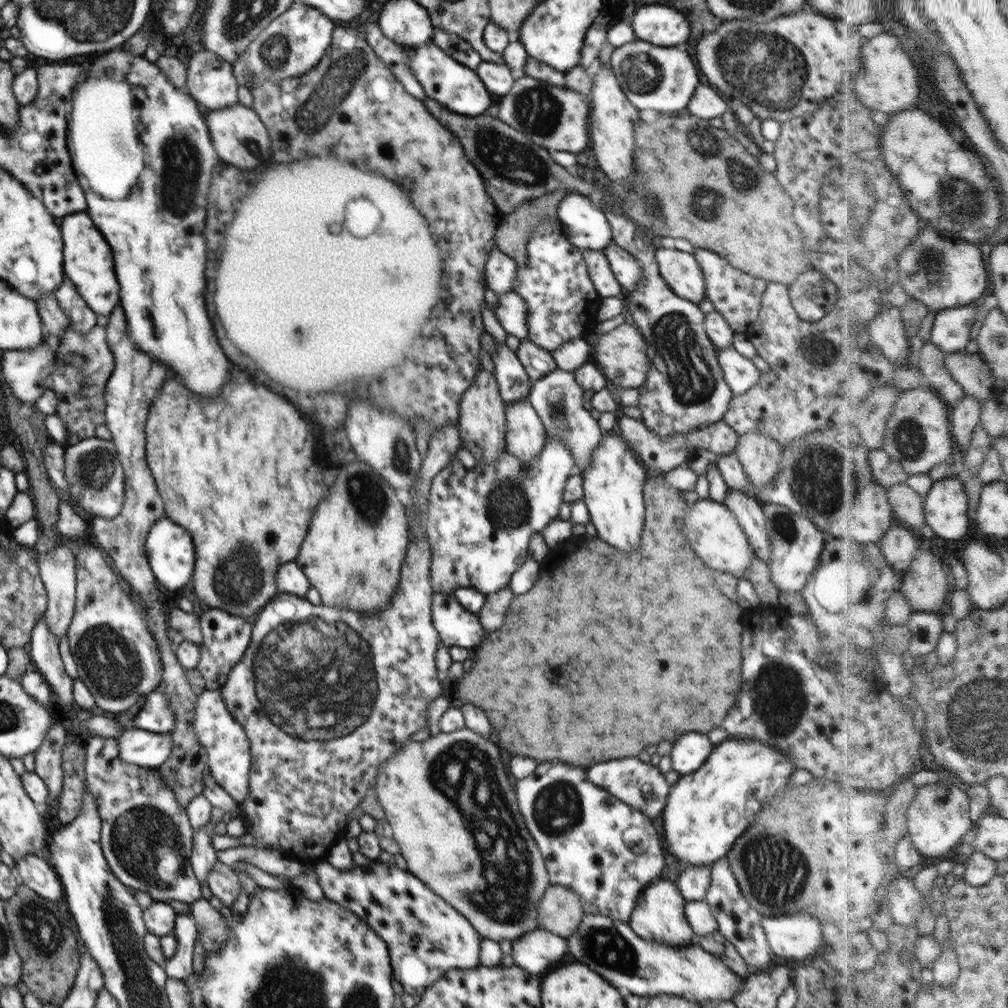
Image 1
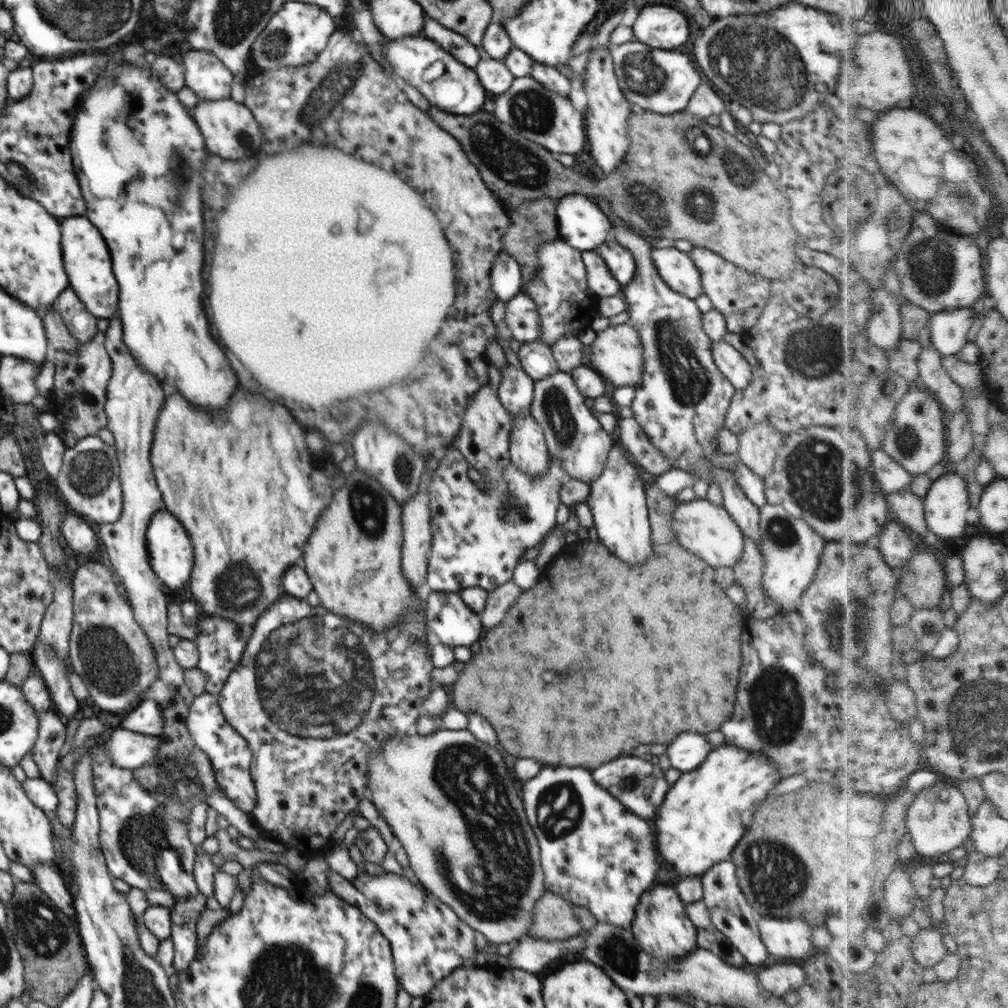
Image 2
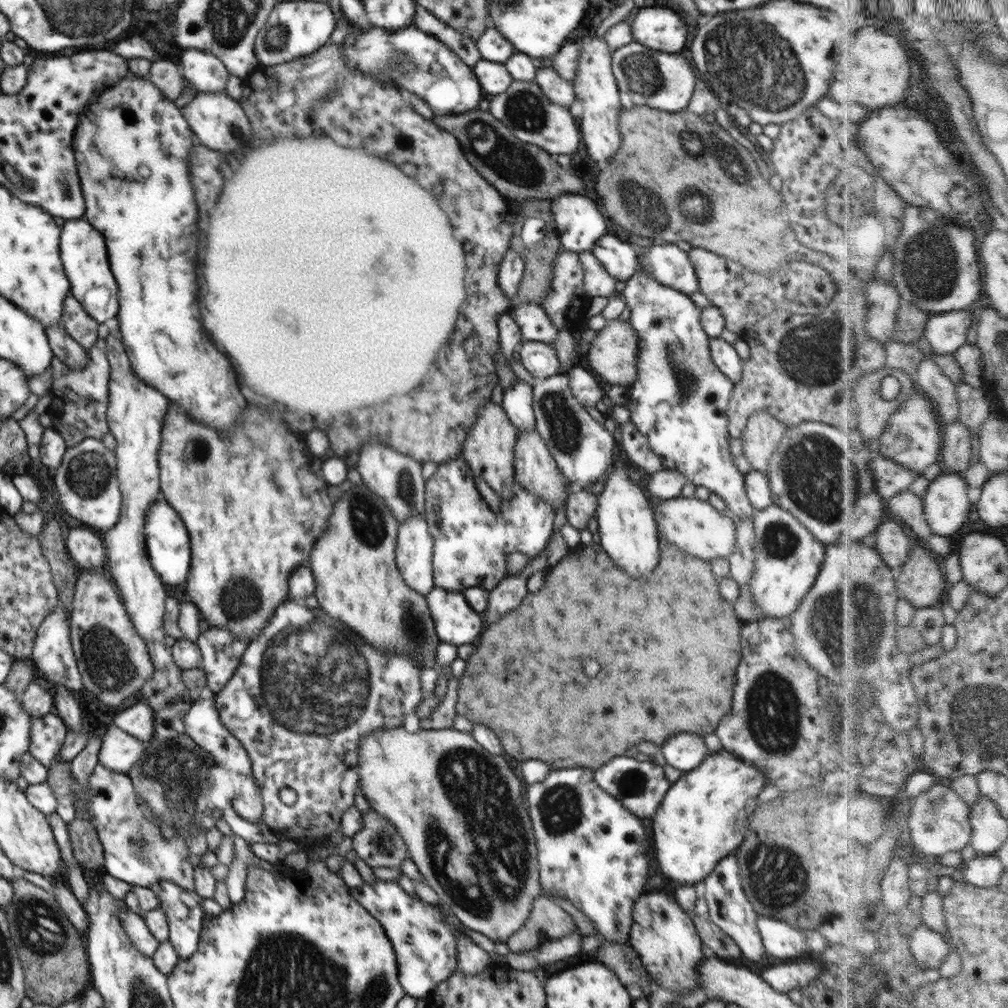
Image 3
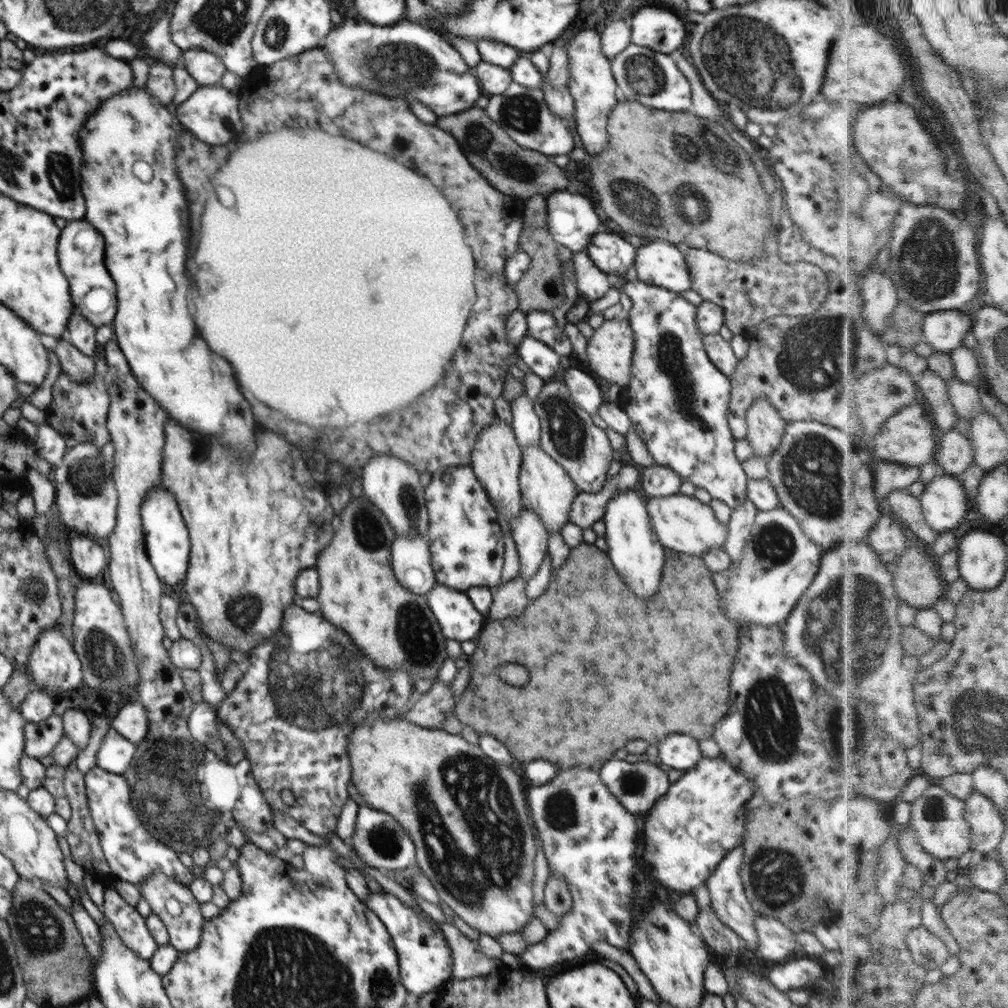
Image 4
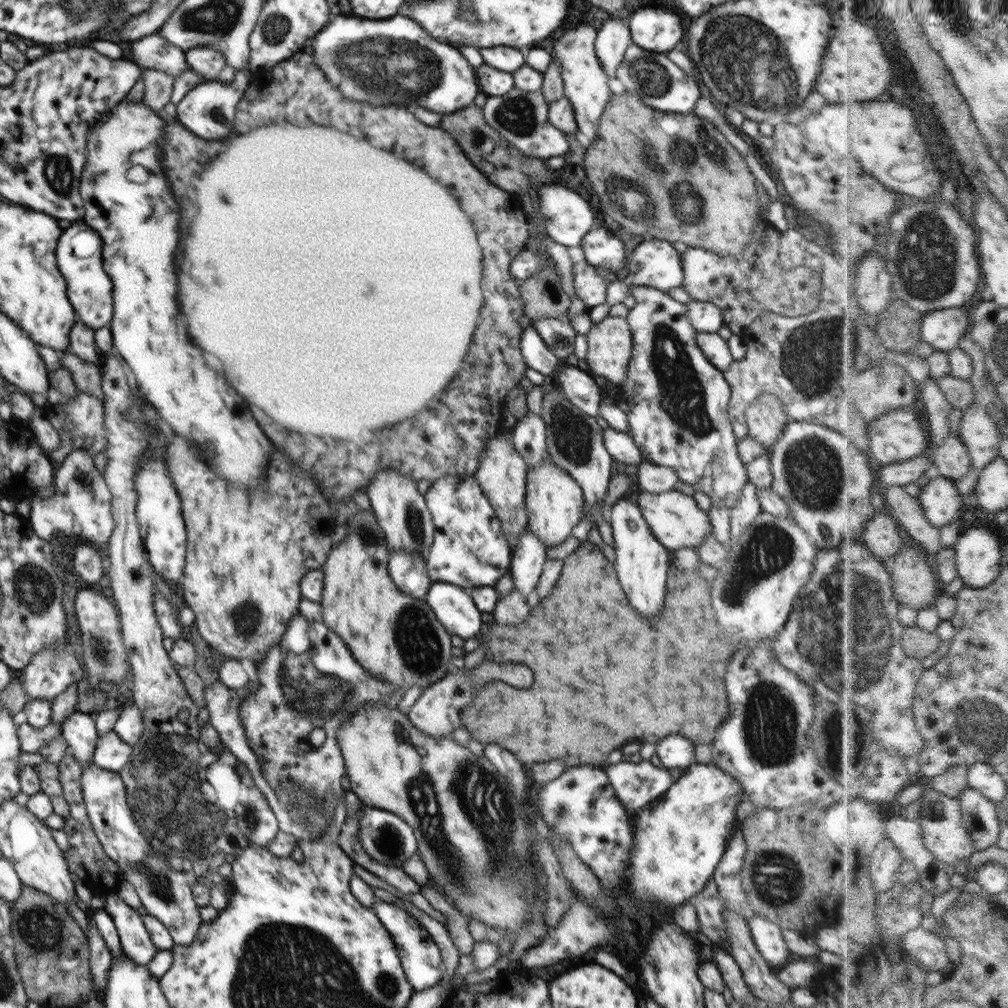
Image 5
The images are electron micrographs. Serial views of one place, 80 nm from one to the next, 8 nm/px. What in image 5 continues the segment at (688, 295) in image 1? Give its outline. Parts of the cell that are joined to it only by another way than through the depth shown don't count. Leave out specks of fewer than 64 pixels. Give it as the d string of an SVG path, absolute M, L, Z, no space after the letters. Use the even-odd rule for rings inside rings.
M665 240L634 242L628 259L627 281L632 286L646 286L667 292L672 288L682 288L681 254L674 245Z

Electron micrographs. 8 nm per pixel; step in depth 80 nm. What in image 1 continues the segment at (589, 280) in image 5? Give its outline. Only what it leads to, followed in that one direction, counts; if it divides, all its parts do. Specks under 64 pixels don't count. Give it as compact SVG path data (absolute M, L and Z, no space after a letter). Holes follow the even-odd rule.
M583 250L583 257L588 269L592 285L602 298L624 297L625 292L616 281L603 251Z

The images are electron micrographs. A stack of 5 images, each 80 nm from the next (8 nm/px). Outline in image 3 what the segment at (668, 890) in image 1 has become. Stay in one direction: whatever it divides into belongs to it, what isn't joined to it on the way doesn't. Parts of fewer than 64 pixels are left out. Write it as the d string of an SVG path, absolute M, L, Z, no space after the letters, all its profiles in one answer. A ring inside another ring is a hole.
M659 891L644 892L632 914L629 941L651 978L670 992L694 992L699 987L697 966L705 956L692 914L680 908L674 896Z

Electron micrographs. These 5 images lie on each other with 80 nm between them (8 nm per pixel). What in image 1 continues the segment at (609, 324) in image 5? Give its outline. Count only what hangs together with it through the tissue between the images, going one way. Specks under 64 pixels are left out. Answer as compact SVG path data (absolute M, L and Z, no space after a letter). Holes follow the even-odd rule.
M627 321L618 327L597 337L596 344L592 346L592 361L597 364L604 376L614 384L623 385L624 388L637 389L646 382L646 374L650 363L647 357L647 344L639 329Z

